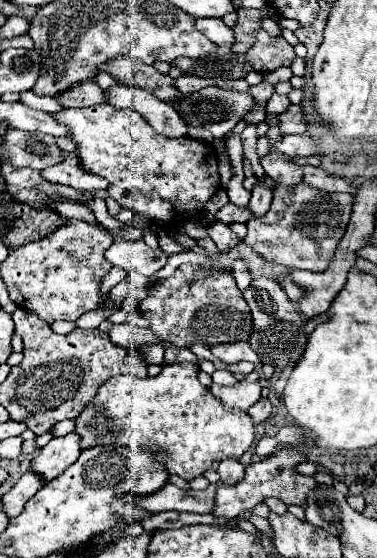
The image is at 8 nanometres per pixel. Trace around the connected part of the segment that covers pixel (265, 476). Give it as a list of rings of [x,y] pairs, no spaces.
[[[279,449],[273,455],[257,461],[257,463],[251,463],[245,469],[245,479],[239,485],[219,485],[217,499],[215,499],[215,505],[217,505],[215,517],[229,517],[229,519],[239,517],[243,511],[253,509],[255,505],[263,503],[269,497],[281,499],[287,505],[305,507],[305,499],[307,499],[309,491],[317,485],[313,477],[297,473],[297,465],[305,463],[305,461],[307,461],[307,455],[303,455],[295,449]]]

